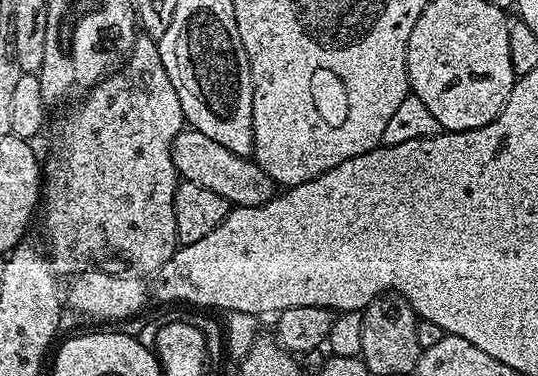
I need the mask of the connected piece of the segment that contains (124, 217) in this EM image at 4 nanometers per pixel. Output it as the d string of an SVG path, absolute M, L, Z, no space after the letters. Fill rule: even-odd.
M145 36L135 37L134 46L124 61L115 69L114 73L103 78L97 86L91 86L88 93L81 99L82 106L78 106L66 118L66 123L58 130L58 150L50 154L50 159L44 162L44 181L40 186L40 218L42 214L42 234L46 237L45 253L48 255L55 271L59 275L77 275L91 269L92 264L102 264L109 258L119 258L131 266L133 273L138 276L153 276L178 249L180 243L176 236L176 208L174 197L179 184L176 164L172 160L172 148L176 136L184 128L180 96L176 96L176 88L172 88L172 80L168 80L168 72L164 72L164 60L160 60L157 41Z

